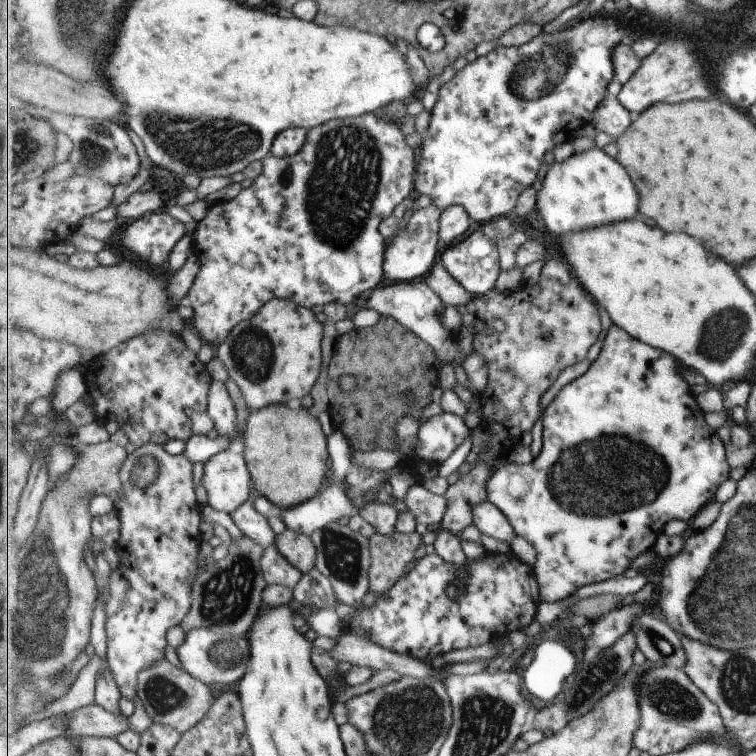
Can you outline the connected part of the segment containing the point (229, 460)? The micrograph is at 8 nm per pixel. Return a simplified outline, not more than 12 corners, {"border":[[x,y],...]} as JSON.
{"border":[[243,452],[204,466],[209,505],[230,515],[252,488]]}

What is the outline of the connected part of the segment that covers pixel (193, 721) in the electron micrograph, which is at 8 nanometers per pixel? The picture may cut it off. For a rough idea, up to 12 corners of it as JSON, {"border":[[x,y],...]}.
{"border":[[169,660],[145,668],[138,698],[182,737],[207,716],[209,685]]}

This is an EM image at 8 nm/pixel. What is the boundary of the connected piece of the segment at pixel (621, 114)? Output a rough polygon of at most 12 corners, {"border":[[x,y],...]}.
{"border":[[605,98],[594,115],[597,131],[615,140],[629,126],[629,110]]}

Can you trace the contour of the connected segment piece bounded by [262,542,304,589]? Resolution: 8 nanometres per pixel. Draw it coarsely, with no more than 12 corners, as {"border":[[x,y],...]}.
{"border":[[266,548],[266,582],[294,589],[304,576],[277,550]]}

